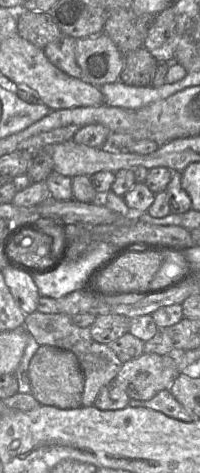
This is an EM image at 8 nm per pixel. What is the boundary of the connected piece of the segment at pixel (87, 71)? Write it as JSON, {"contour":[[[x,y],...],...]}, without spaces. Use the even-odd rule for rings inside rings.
{"contour":[[[103,32],[77,40],[76,61],[82,70],[81,79],[96,87],[118,81],[124,67],[124,56],[114,42]]]}

